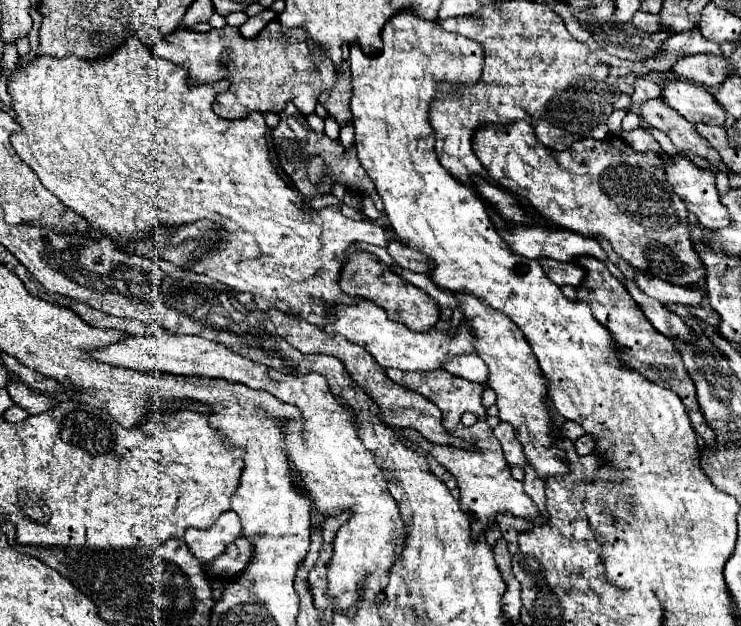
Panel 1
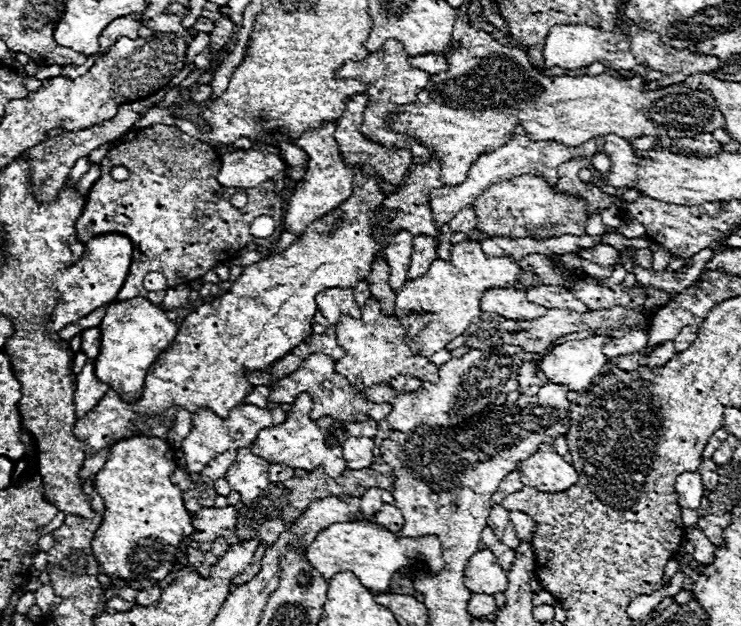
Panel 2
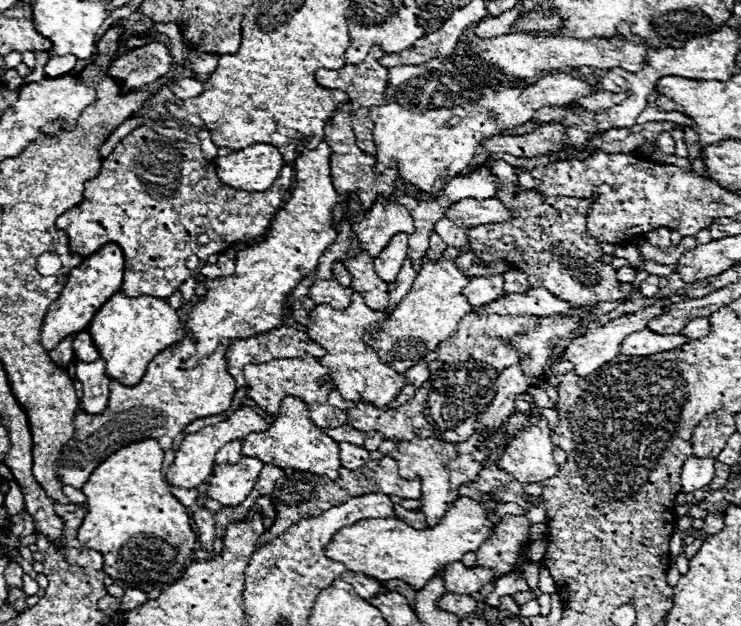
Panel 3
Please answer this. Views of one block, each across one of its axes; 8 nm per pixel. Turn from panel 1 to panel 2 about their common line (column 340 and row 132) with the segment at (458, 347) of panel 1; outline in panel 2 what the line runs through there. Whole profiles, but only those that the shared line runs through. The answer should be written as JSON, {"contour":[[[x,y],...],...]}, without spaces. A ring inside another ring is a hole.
{"contour":[[[330,120],[330,122],[324,122],[320,128],[306,130],[306,134],[302,134],[296,140],[296,146],[300,146],[310,158],[308,172],[306,172],[304,180],[294,188],[288,208],[286,208],[286,216],[284,216],[286,230],[294,232],[296,236],[302,236],[302,232],[308,228],[308,224],[322,218],[322,214],[326,214],[328,210],[334,210],[342,200],[350,198],[350,194],[352,194],[354,170],[352,170],[352,166],[348,166],[344,162],[344,158],[338,150],[334,132],[336,132],[336,120]]]}

